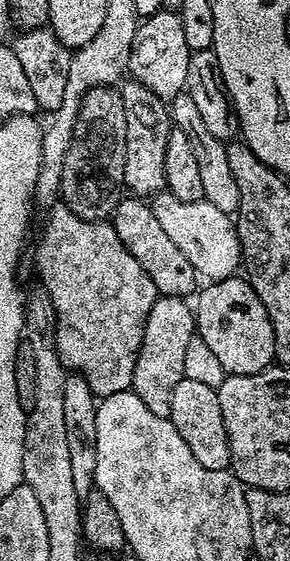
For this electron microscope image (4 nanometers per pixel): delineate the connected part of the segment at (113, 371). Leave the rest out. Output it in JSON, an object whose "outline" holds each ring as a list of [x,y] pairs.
{"outline":[[[63,203],[53,204],[47,212],[44,230],[36,241],[36,273],[56,312],[56,349],[60,363],[65,370],[82,375],[97,399],[131,389],[146,315],[150,315],[150,307],[154,307],[158,296],[154,283],[150,283],[150,275],[142,271],[138,259],[122,247],[118,231],[107,220],[87,221],[74,215]]]}

